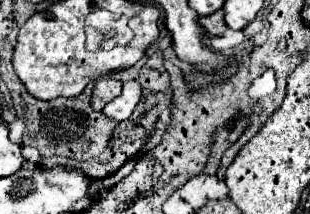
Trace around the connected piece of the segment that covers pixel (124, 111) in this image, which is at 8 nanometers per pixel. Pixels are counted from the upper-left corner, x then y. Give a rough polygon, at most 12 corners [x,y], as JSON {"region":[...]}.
{"region":[[125,82],[123,92],[103,108],[115,122],[131,116],[139,100],[141,86]]}

